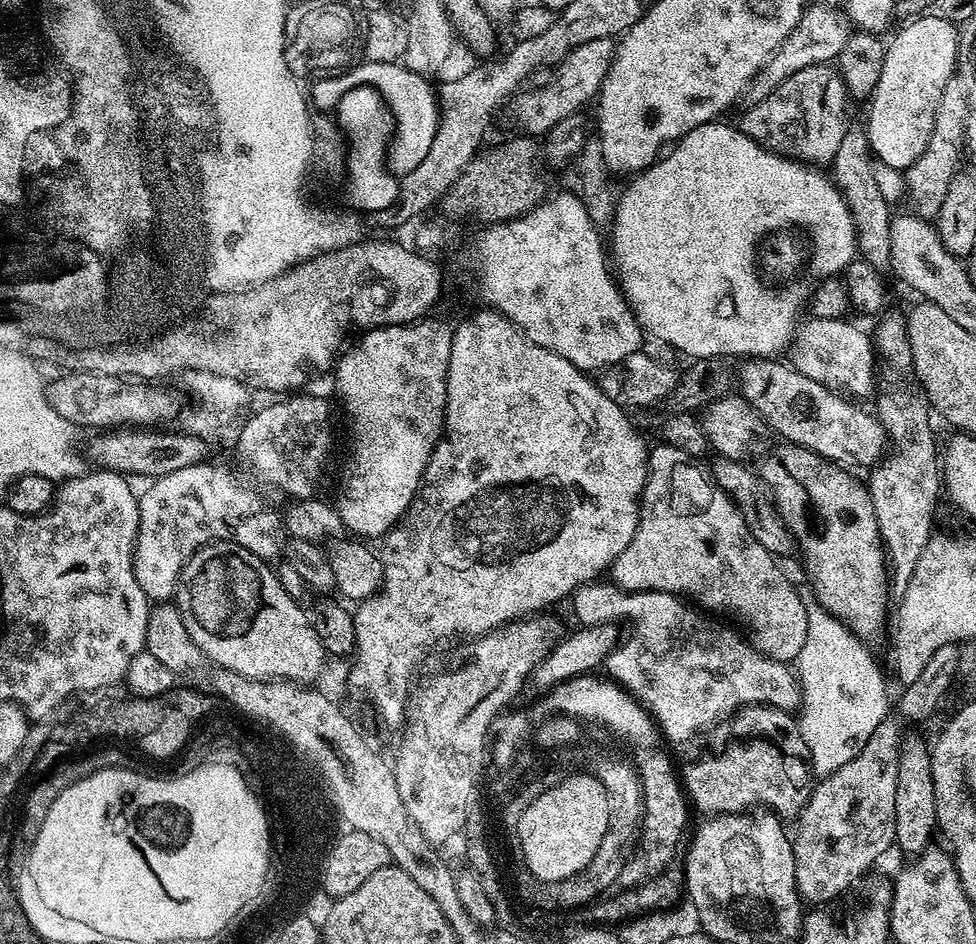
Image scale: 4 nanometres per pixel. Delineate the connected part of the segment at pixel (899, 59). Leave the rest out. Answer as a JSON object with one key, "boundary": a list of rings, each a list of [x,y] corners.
{"boundary":[[[920,14],[915,18],[909,19],[908,24],[892,41],[887,41],[885,47],[885,62],[882,66],[881,78],[877,83],[874,101],[876,100],[876,105],[873,106],[872,112],[874,115],[880,119],[880,145],[877,143],[874,148],[875,155],[879,157],[882,162],[886,162],[886,165],[892,166],[899,170],[905,170],[915,162],[916,159],[927,149],[927,143],[930,142],[930,136],[935,130],[935,111],[939,108],[939,102],[942,98],[944,88],[947,86],[947,83],[950,82],[952,76],[958,68],[957,63],[957,45],[958,45],[958,28],[955,23],[952,23],[949,20],[944,19],[939,14],[933,14],[933,16],[924,16],[928,14]]]}

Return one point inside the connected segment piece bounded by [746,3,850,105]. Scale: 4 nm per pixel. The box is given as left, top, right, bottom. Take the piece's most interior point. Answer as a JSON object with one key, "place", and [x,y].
{"place":[821,34]}

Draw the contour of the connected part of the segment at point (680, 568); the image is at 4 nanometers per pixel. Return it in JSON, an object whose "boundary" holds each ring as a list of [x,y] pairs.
{"boundary":[[[663,442],[657,445],[648,453],[648,480],[644,484],[644,495],[640,497],[640,521],[636,533],[630,538],[630,546],[626,546],[613,562],[611,579],[626,592],[674,592],[709,613],[733,616],[728,618],[743,629],[759,652],[775,660],[795,661],[806,643],[806,600],[776,565],[779,564],[777,557],[768,553],[766,546],[750,534],[750,526],[746,526],[736,503],[719,488],[705,465],[703,468],[700,465],[703,463],[686,454],[684,448]]]}

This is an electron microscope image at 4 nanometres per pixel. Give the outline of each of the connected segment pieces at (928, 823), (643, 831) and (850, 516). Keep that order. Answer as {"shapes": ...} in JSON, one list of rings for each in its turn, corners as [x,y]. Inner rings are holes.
{"shapes":[[[[912,730],[905,731],[900,740],[898,787],[894,790],[894,830],[895,847],[897,849],[900,847],[908,858],[915,858],[924,852],[933,843],[932,835],[937,835],[938,832],[932,749],[929,741],[924,741]]],[[[644,750],[639,753],[638,775],[640,788],[644,792],[644,822],[640,825],[636,849],[632,851],[632,857],[626,862],[626,866],[622,866],[622,874],[618,874],[616,879],[616,888],[620,890],[637,888],[640,884],[647,884],[658,874],[667,872],[675,861],[672,859],[680,848],[680,839],[683,838],[684,827],[688,824],[690,804],[686,799],[678,768],[676,772],[666,753],[656,751],[658,750]]],[[[780,442],[780,445],[773,450],[772,456],[768,456],[761,462],[760,468],[758,467],[758,474],[767,482],[768,487],[772,490],[772,496],[775,500],[777,507],[780,510],[780,516],[784,519],[784,524],[792,531],[793,541],[804,551],[804,568],[808,571],[808,580],[812,583],[812,592],[814,595],[815,603],[824,607],[824,609],[836,619],[840,620],[849,628],[854,635],[860,637],[861,640],[868,642],[871,641],[871,636],[876,636],[884,628],[884,619],[888,616],[888,604],[890,605],[890,585],[888,582],[888,570],[886,567],[886,560],[884,555],[884,547],[879,541],[880,531],[878,530],[878,522],[874,514],[874,506],[872,499],[868,493],[867,487],[863,483],[860,484],[851,476],[851,471],[845,470],[841,465],[827,460],[824,456],[818,455],[816,452],[810,451],[808,448],[803,448],[801,444],[791,444],[789,442]],[[860,540],[873,540],[874,546],[871,548],[868,544],[863,544]]]]}

